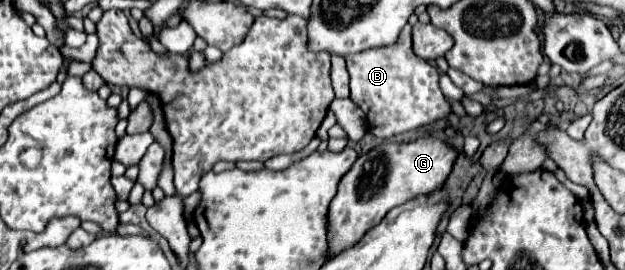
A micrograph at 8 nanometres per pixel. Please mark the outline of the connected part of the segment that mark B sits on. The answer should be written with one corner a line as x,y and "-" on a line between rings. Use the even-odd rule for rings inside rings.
411,25
403,27
393,45
347,55
345,59
351,75
351,101
365,111
373,135
393,137
451,115
451,107
439,89
439,71
411,49

